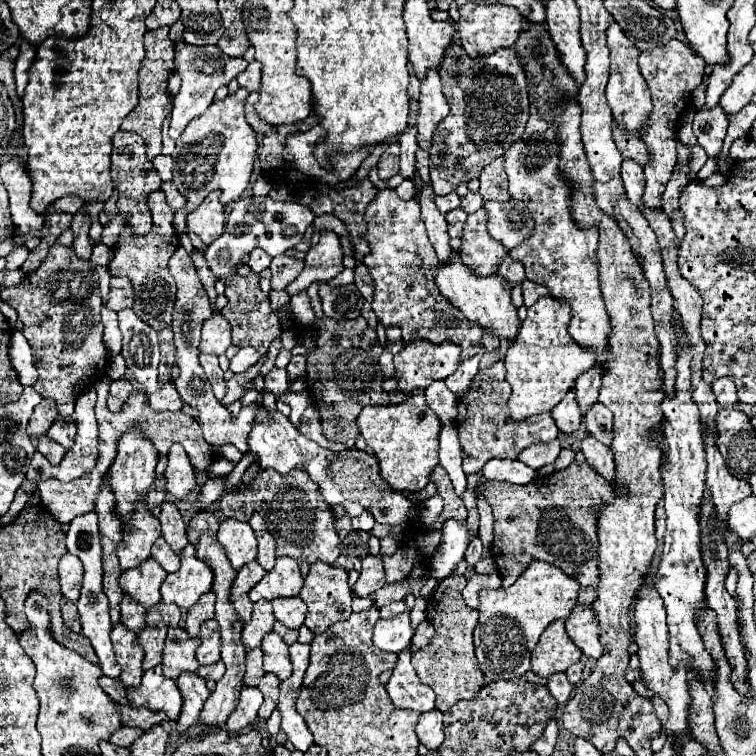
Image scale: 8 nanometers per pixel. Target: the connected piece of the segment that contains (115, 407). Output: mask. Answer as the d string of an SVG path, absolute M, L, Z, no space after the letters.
M120 378L120 380L112 380L110 384L110 396L108 396L108 410L110 412L118 412L122 408L122 404L128 400L128 396L132 394L132 384L126 380L126 378Z

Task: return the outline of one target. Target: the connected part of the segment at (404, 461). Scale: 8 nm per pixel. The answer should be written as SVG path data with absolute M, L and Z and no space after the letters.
M412 394L398 406L364 406L358 416L358 428L366 444L376 452L380 474L398 492L418 492L430 482L430 472L438 464L440 420L426 406L422 394Z

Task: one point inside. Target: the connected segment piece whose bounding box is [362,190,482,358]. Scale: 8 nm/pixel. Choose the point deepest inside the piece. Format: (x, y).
(402, 264)

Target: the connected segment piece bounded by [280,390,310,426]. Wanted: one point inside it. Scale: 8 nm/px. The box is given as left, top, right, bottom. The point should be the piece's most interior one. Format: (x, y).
(298, 402)

